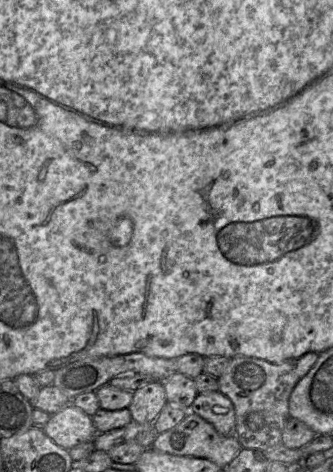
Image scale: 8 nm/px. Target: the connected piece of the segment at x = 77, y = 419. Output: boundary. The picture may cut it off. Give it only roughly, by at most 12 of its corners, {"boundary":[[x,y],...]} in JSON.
{"boundary":[[72,404],[43,431],[69,450],[97,435],[92,417]]}

